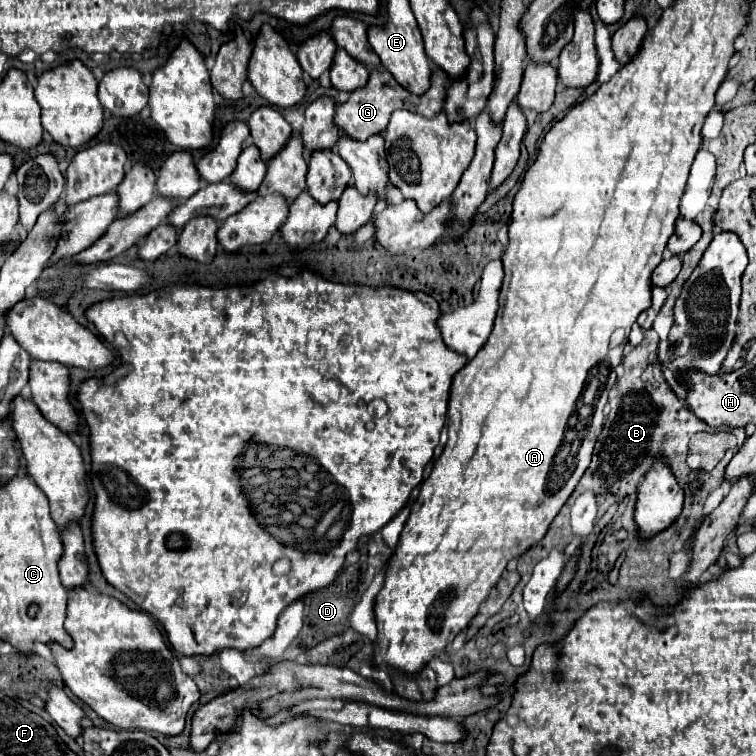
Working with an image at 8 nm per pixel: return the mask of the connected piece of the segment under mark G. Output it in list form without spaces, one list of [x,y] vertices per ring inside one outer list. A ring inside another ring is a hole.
[[[435,67],[427,93],[415,95],[415,93],[407,93],[407,89],[399,87],[399,83],[385,69],[371,69],[367,85],[363,85],[363,89],[355,89],[355,93],[351,93],[349,101],[337,107],[335,125],[343,133],[351,135],[353,139],[365,141],[367,137],[385,131],[385,127],[389,123],[389,117],[391,117],[391,113],[395,109],[409,109],[409,111],[417,111],[417,113],[421,113],[425,117],[433,117],[443,109],[443,101],[447,97],[447,87],[445,87],[447,81],[449,81],[447,73],[443,69],[439,69],[439,67]]]

